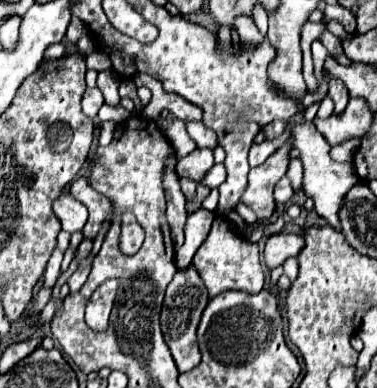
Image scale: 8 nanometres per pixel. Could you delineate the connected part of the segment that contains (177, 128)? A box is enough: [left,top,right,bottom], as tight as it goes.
[158,118,197,158]

